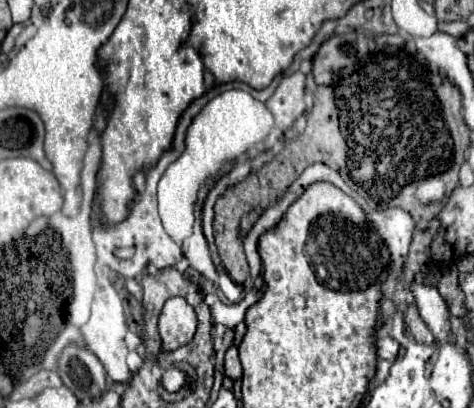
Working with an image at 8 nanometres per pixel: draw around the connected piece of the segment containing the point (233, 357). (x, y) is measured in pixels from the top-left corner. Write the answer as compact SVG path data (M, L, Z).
M231 346L225 354L225 376L229 376L231 380L239 380L241 378L241 362L239 362L239 352L237 346Z

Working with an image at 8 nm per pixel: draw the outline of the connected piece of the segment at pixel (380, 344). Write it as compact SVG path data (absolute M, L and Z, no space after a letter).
M385 336L385 338L379 338L377 340L377 354L379 358L385 358L385 360L395 360L397 358L397 352L399 352L399 342L391 336Z

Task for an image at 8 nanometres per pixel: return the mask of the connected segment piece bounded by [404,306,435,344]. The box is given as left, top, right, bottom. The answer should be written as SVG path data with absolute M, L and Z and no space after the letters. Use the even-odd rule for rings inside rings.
M414 306L408 308L404 320L407 325L407 330L409 330L409 334L411 334L415 340L419 340L419 342L425 344L433 344L433 342L435 342L433 332L431 332L429 326L423 322Z

